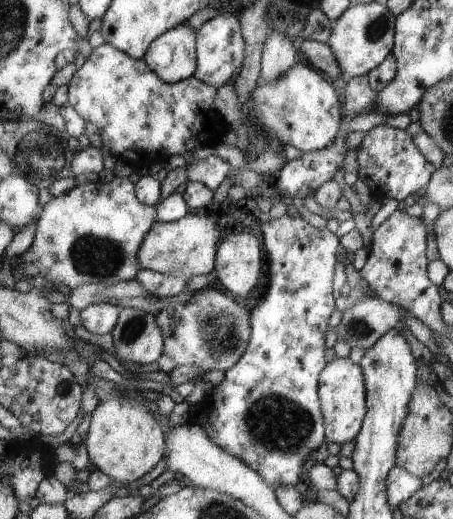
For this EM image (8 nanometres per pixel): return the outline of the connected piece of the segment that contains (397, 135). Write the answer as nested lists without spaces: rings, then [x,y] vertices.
[[[376,125],[362,139],[358,151],[358,176],[366,181],[375,199],[395,199],[397,202],[411,201],[414,193],[428,188],[432,176],[436,174],[425,155],[417,149],[413,137],[407,131],[389,125]]]

